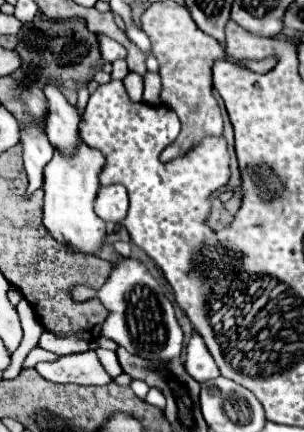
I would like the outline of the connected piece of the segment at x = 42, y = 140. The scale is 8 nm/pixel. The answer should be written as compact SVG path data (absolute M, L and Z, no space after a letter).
M34 125L20 131L20 141L24 145L24 167L30 181L28 191L32 193L34 187L44 185L44 165L48 165L52 159L54 147L50 145L46 133Z

